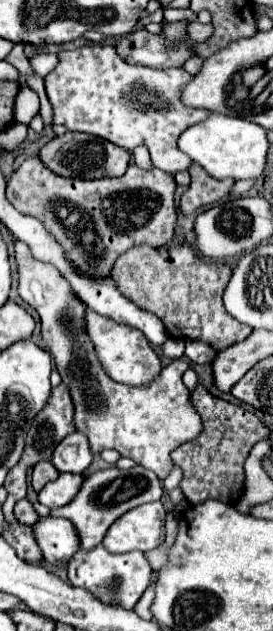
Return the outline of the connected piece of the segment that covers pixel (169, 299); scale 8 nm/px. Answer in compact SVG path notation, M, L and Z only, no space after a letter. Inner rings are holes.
M188 244L174 248L134 246L116 260L112 274L128 300L162 320L170 338L200 340L216 351L223 351L252 332L252 328L234 320L222 304L222 292L232 276L230 264L204 262Z

